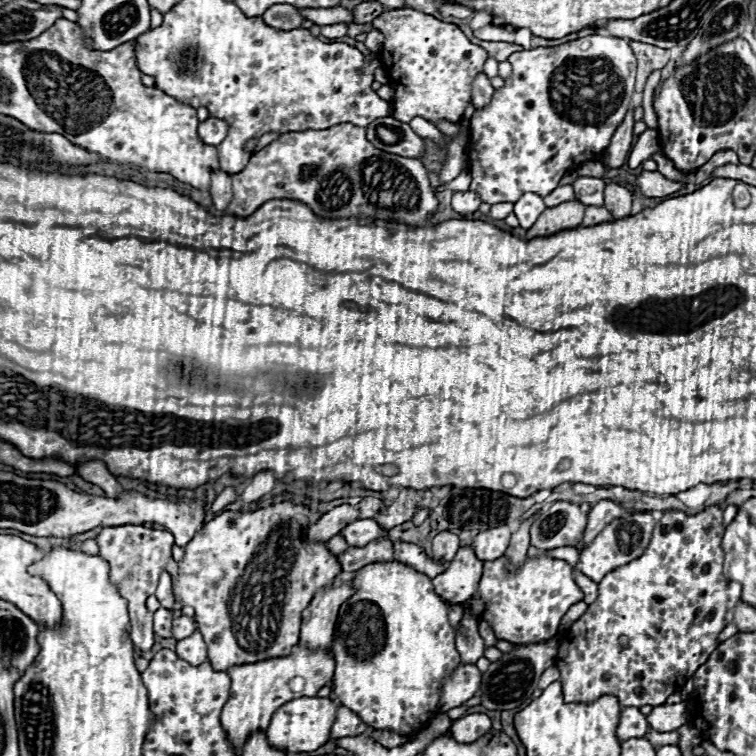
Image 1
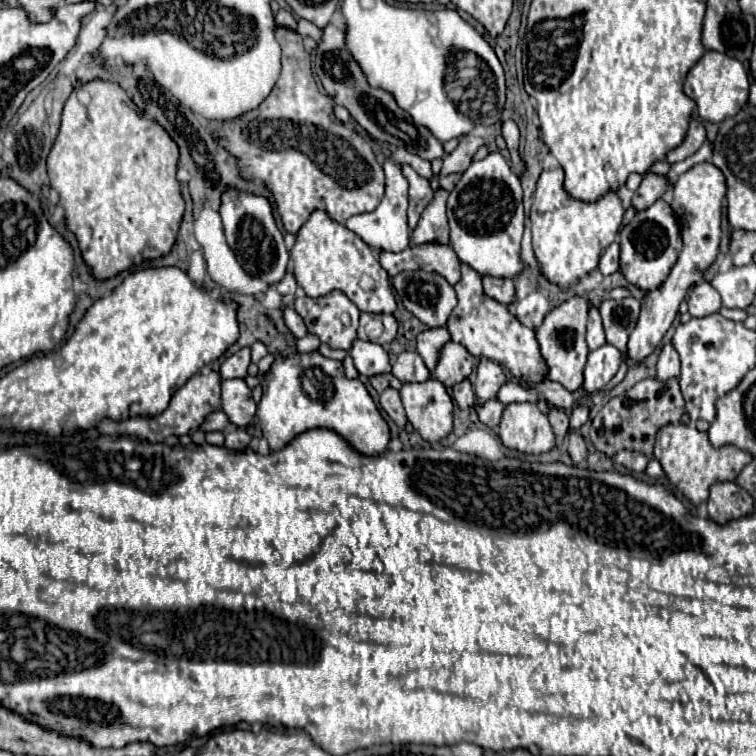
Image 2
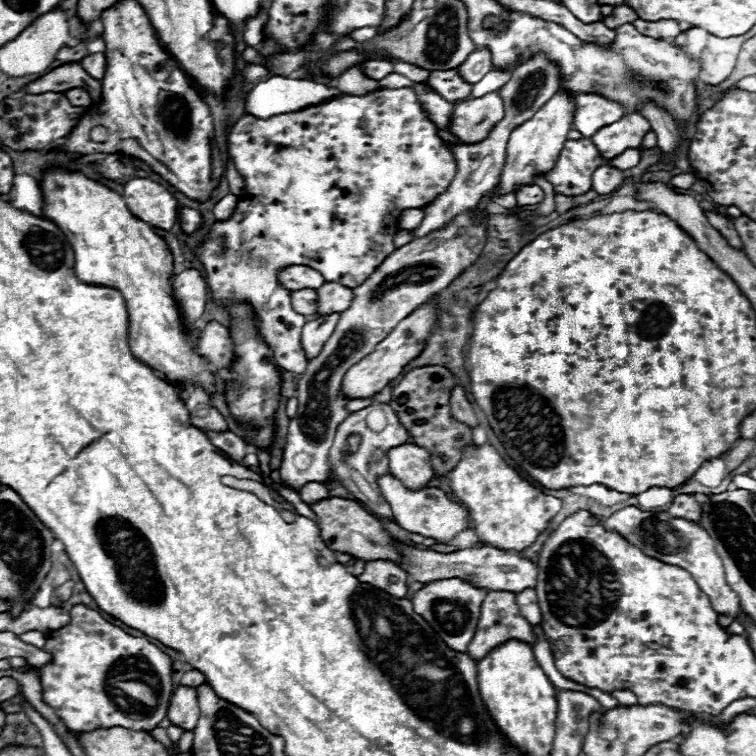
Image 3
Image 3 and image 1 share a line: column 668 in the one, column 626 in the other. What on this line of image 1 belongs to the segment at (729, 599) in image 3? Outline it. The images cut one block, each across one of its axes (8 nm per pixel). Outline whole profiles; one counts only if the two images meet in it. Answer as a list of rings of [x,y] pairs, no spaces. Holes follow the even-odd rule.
[[[646,512],[644,514],[626,514],[618,520],[614,520],[598,534],[598,538],[590,546],[586,546],[580,552],[580,560],[578,560],[576,568],[582,574],[588,574],[588,578],[592,578],[594,582],[600,582],[608,572],[612,572],[618,566],[624,566],[644,554],[644,550],[650,544],[654,526],[656,526],[656,520],[652,518],[652,514],[646,514]]]

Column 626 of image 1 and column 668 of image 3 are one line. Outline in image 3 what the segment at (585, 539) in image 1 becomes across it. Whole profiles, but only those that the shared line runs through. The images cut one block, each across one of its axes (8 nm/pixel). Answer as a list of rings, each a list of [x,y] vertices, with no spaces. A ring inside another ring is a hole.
[[[680,494],[674,498],[668,514],[674,518],[686,518],[686,520],[700,520],[702,516],[702,504],[696,502],[694,494]]]

